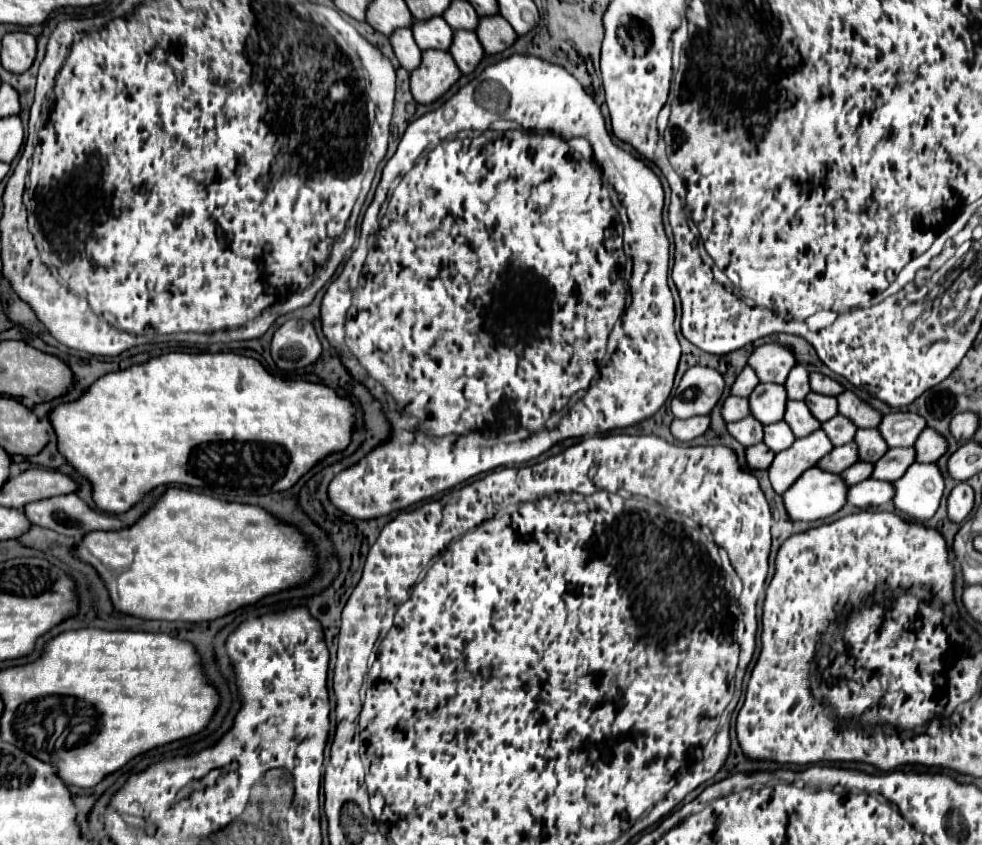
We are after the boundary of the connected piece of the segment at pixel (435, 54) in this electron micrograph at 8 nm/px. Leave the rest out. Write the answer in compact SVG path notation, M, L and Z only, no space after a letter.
M425 50L421 66L411 72L411 94L419 104L433 104L439 100L457 80L461 70L443 50Z

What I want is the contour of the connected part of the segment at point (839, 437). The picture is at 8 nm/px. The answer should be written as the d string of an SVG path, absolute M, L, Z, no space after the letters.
M837 414L829 422L825 422L821 428L827 432L833 446L843 446L843 444L851 442L857 432L857 426L853 426L853 422L849 422L849 418L845 418L841 414Z

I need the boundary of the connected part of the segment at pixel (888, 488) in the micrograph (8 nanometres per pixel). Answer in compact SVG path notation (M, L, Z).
M869 478L865 482L859 482L857 486L851 486L847 502L867 510L867 508L879 508L893 500L893 482L881 482L875 478Z

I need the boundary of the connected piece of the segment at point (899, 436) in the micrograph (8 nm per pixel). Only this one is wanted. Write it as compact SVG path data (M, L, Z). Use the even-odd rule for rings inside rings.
M895 412L887 414L883 422L879 424L879 430L885 438L885 442L895 448L895 446L913 446L919 434L925 430L927 422L919 414L913 412Z

